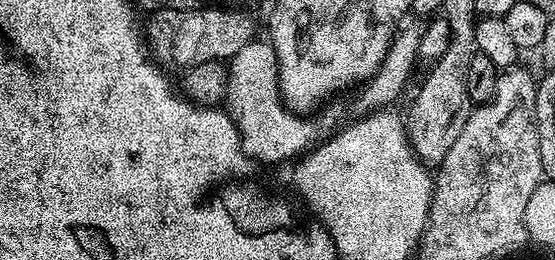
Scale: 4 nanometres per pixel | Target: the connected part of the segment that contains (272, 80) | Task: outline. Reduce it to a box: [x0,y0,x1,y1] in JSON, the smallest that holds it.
[225,38,339,165]

